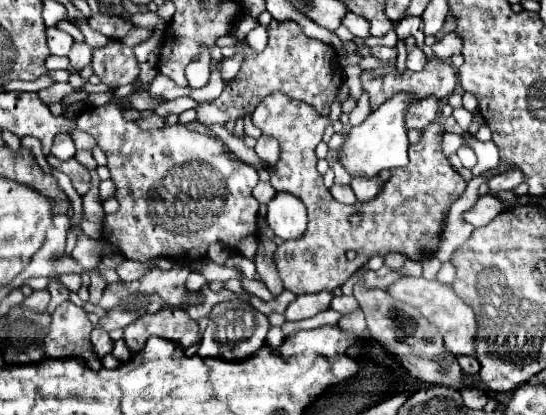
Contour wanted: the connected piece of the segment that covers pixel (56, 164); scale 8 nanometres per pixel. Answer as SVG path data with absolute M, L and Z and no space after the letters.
M47 156L47 162L53 166L53 168L57 168L59 172L63 172L63 174L67 174L69 178L71 178L71 182L73 182L73 188L77 190L77 194L79 196L83 196L83 194L87 194L89 192L89 182L91 182L91 176L89 176L89 170L85 168L85 166L81 166L75 158L71 158L71 160L59 160L59 158L55 158L55 156Z

